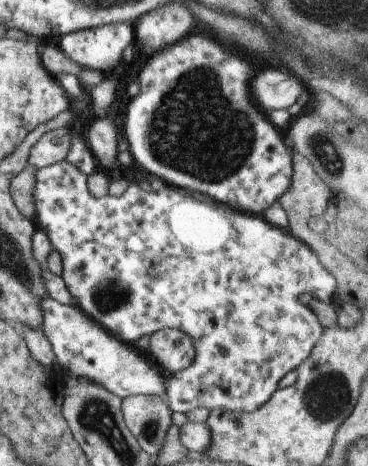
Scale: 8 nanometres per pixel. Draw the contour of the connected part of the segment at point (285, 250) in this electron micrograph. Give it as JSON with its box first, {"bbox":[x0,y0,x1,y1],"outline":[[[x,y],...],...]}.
{"bbox":[34,158,336,412],"outline":[[[66,158],[55,164],[40,168],[37,171],[34,188],[34,205],[37,229],[43,229],[49,236],[52,246],[62,258],[61,278],[68,291],[78,302],[79,308],[106,331],[109,331],[121,342],[133,346],[142,336],[151,336],[155,331],[163,329],[181,329],[188,334],[196,348],[195,360],[182,371],[170,376],[167,382],[166,402],[172,412],[189,412],[193,408],[225,409],[237,412],[253,412],[263,406],[278,389],[279,380],[295,370],[306,361],[322,337],[322,327],[315,313],[308,305],[303,305],[297,297],[300,294],[311,294],[311,298],[331,303],[336,291],[335,277],[320,263],[318,256],[301,241],[291,235],[287,229],[278,228],[265,220],[264,216],[240,213],[220,202],[199,194],[182,193],[166,186],[156,193],[147,193],[137,183],[131,182],[128,189],[119,197],[109,194],[95,198],[89,194],[88,176],[83,174]]]}

